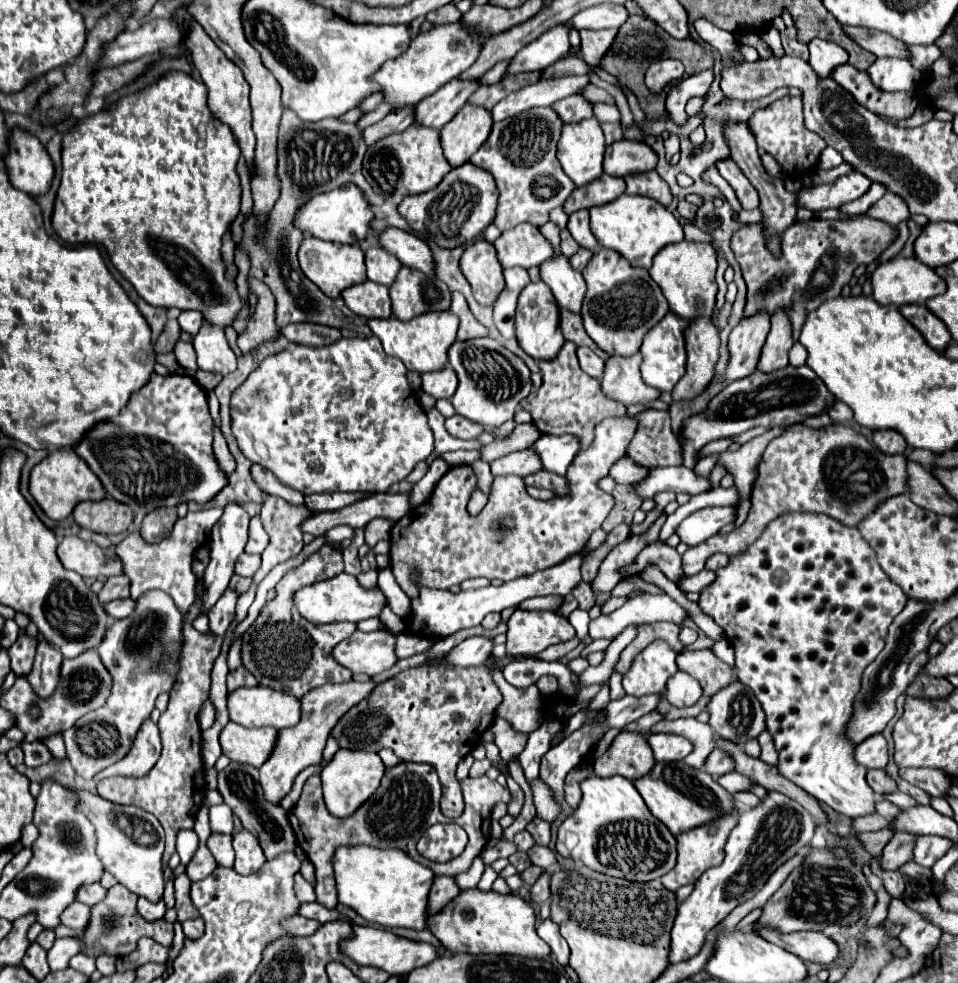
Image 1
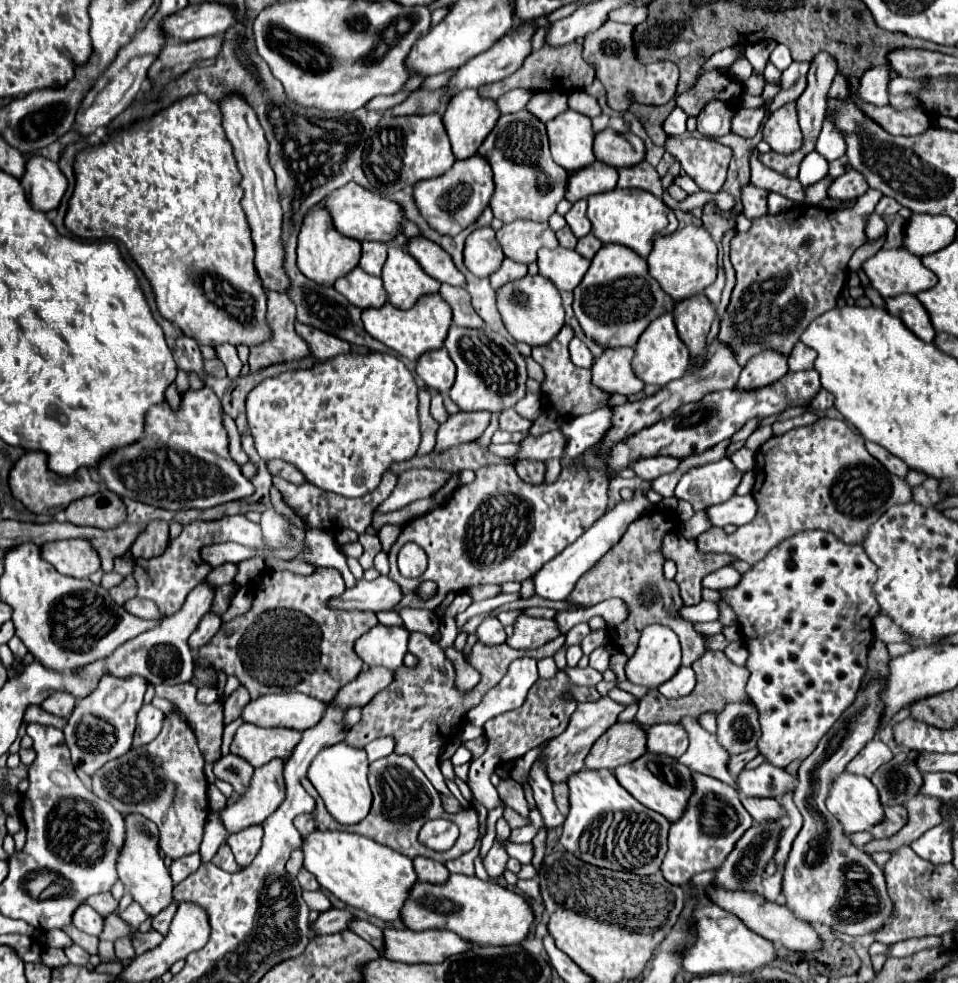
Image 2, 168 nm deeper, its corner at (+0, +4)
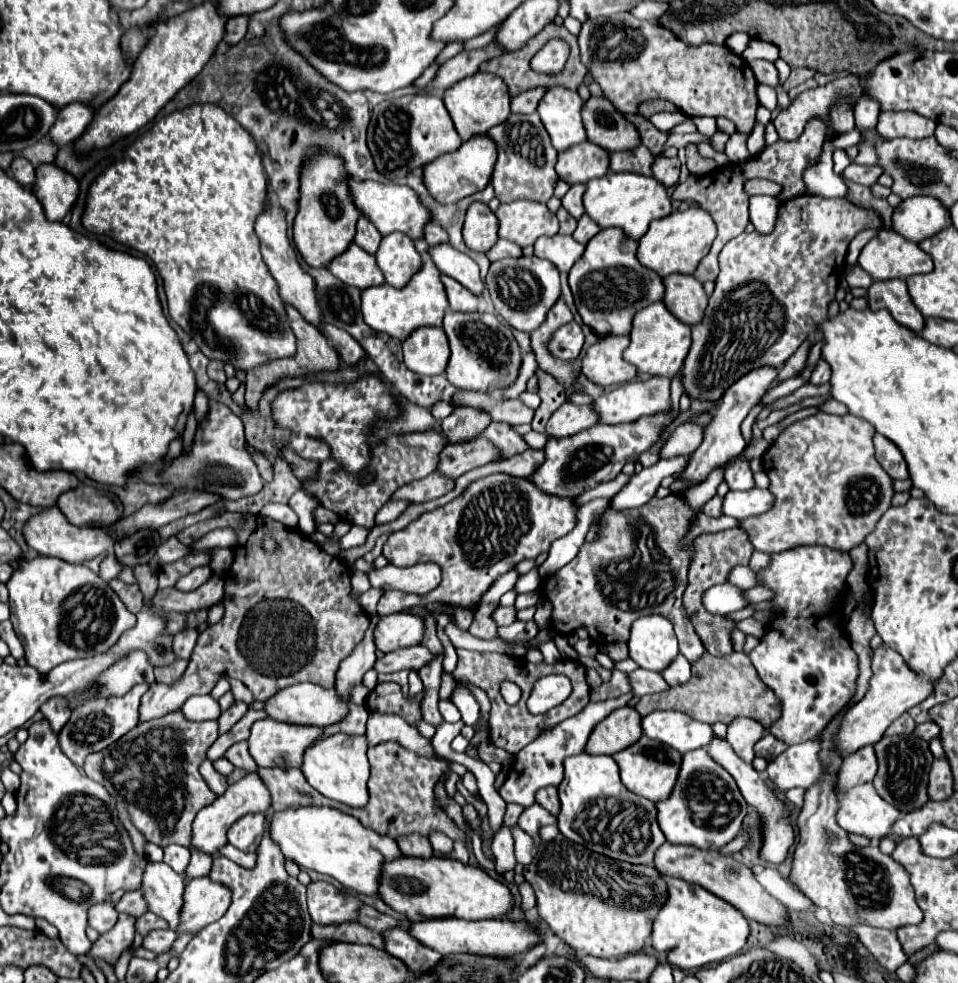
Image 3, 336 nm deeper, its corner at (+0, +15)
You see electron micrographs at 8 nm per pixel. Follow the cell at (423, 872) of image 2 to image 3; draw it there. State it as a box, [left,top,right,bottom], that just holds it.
[395,833,433,857]

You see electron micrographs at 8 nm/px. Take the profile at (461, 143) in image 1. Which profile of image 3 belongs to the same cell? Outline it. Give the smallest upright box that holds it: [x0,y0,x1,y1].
[443,73,511,141]

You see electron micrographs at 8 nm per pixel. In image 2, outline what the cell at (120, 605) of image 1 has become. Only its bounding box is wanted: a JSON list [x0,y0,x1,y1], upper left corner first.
[123,598,161,618]

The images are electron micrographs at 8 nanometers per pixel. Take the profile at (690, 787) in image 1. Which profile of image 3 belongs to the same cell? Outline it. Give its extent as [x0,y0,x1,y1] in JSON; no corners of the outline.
[613,735,681,803]

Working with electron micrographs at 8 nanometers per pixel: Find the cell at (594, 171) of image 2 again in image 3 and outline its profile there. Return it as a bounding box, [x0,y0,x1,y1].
[555,141,609,185]

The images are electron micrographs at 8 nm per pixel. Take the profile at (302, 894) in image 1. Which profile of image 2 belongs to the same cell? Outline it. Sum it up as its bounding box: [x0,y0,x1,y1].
[303,890,331,912]

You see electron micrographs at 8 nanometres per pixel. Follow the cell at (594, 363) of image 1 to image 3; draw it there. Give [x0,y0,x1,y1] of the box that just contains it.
[547,321,583,361]

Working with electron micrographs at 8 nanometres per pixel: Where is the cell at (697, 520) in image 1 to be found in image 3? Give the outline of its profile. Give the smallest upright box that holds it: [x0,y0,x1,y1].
[723,489,773,519]

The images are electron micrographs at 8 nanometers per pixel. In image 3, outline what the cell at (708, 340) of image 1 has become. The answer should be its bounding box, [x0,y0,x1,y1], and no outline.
[663,273,707,325]

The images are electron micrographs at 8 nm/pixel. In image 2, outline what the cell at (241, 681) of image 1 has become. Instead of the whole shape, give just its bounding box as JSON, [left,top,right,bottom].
[225,686,249,724]

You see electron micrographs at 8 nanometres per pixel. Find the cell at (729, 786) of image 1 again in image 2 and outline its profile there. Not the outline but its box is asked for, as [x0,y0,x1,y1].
[737,762,797,798]

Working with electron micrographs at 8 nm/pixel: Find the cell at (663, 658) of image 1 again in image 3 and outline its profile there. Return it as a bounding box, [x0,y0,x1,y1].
[627,615,679,671]

